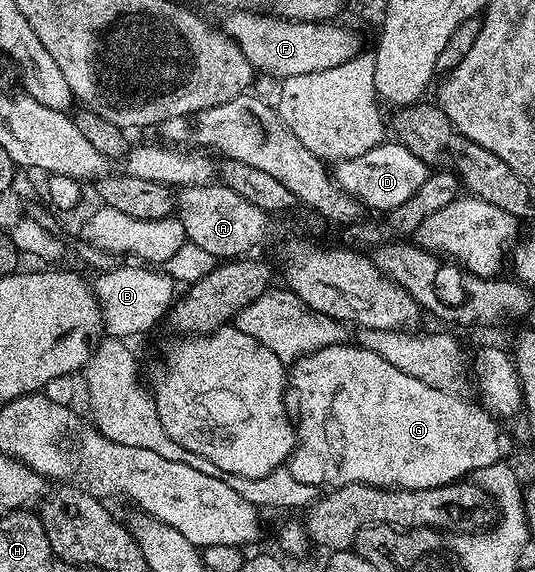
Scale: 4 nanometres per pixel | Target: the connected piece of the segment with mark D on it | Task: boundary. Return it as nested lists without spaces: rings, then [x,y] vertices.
[[[384,141],[361,157],[344,159],[333,167],[333,178],[341,190],[358,199],[364,208],[372,207],[379,213],[391,212],[417,193],[428,177],[429,168],[405,144],[398,141]]]

